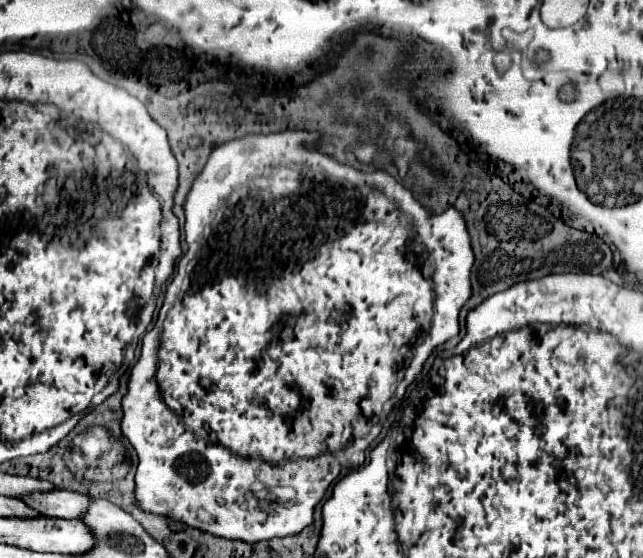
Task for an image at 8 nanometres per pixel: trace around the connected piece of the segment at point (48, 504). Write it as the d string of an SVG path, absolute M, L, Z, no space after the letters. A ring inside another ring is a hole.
M53 490L53 494L31 494L29 498L23 498L27 506L33 506L35 510L41 510L41 514L49 518L71 518L79 520L85 516L91 498L77 492L67 490Z

